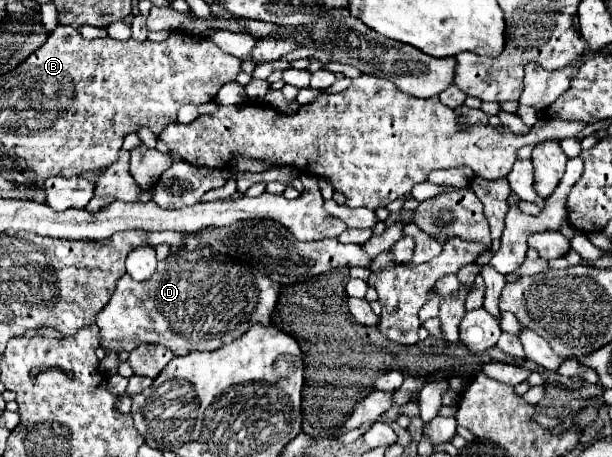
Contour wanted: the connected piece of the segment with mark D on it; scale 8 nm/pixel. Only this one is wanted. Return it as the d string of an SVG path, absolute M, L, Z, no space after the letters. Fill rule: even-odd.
M194 234L184 238L186 250L178 254L170 254L166 260L158 262L156 274L146 282L134 282L128 274L124 274L118 280L118 288L104 306L96 318L96 326L100 328L100 346L106 352L130 352L132 348L138 348L140 344L162 344L168 350L174 352L174 356L186 356L188 352L204 352L204 350L216 350L222 344L228 344L242 336L250 326L254 324L270 324L270 314L278 300L280 286L270 280L264 274L254 272L242 272L240 264L234 262L228 256L214 254L204 248L204 254L212 254L210 258L200 260L186 260L188 252L200 250Z

